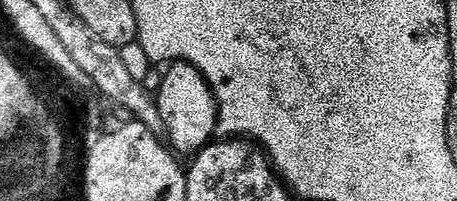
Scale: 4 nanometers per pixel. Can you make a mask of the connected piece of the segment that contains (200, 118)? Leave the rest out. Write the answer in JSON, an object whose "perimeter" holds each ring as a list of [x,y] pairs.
{"perimeter":[[[177,61],[168,64],[166,69],[167,74],[159,85],[159,93],[157,92],[162,128],[171,136],[170,144],[178,154],[194,155],[210,145],[216,136],[219,106],[215,103],[209,83],[203,78],[201,71],[197,71],[197,67],[185,61]]]}

